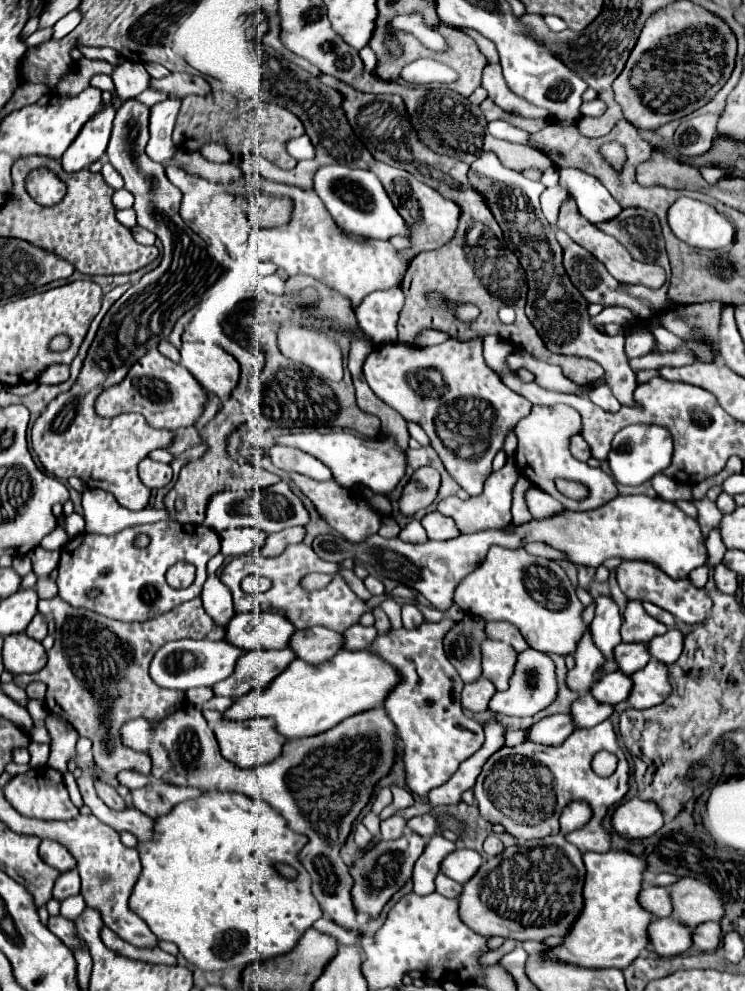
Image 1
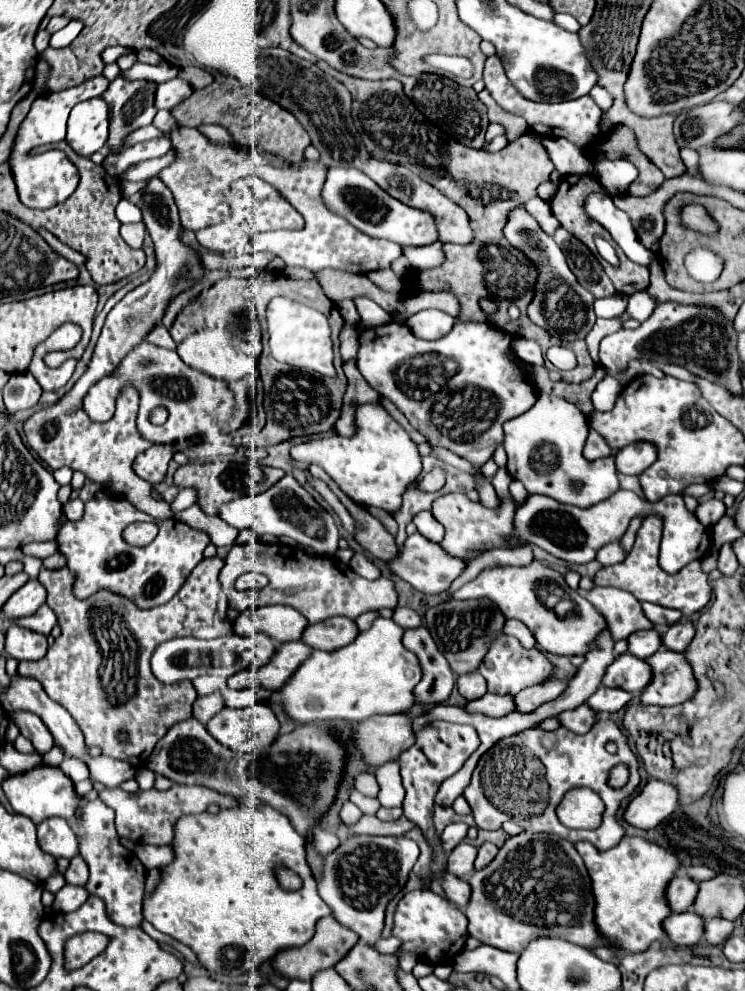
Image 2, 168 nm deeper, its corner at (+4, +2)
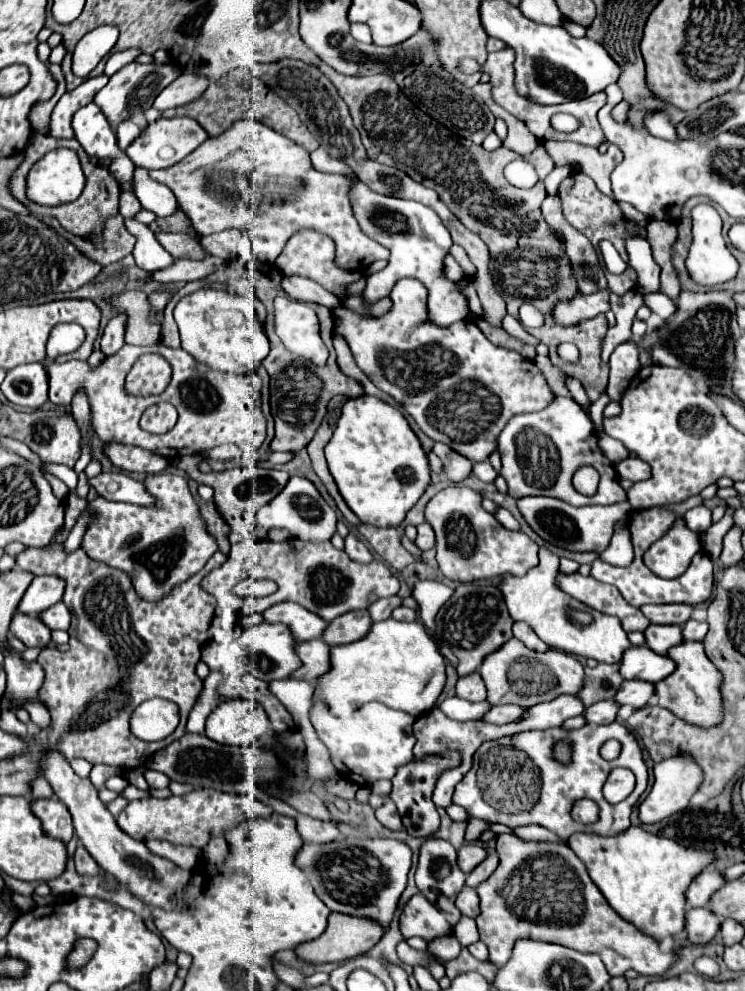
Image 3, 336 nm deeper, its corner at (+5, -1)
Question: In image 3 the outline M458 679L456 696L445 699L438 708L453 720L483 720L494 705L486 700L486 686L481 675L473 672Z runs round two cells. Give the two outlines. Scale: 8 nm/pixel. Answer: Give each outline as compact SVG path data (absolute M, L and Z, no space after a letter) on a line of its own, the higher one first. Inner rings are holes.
M478 672L459 677L456 683L456 697L466 701L480 702L486 700L486 686Z
M453 696L445 699L438 708L441 709L443 713L446 713L449 718L464 722L483 720L486 714L488 714L488 711L492 711L493 706L494 705L487 700L472 702Z

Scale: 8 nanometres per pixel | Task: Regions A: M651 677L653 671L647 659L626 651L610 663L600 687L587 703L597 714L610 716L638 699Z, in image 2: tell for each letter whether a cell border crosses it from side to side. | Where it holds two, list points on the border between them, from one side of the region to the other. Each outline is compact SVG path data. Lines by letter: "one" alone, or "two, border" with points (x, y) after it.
A: two, border (601, 685), (621, 687), (629, 691), (636, 698)

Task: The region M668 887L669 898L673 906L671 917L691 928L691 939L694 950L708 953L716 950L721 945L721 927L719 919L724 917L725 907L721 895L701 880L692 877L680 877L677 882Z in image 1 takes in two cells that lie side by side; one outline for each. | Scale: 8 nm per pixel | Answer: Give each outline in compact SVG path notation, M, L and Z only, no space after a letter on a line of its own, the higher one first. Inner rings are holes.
M680 877L667 887L673 906L671 917L684 926L692 929L704 922L719 921L724 917L725 907L721 895L701 880Z
M719 921L704 922L691 929L694 950L708 953L721 945L721 927Z

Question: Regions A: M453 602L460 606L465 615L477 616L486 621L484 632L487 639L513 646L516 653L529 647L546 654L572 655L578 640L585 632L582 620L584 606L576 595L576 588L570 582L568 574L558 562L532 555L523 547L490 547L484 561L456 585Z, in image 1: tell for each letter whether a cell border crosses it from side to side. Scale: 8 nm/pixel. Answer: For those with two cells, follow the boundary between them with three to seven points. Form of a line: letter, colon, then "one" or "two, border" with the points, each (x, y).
A: two, border (487, 623), (490, 620), (505, 620), (513, 624), (529, 646)

